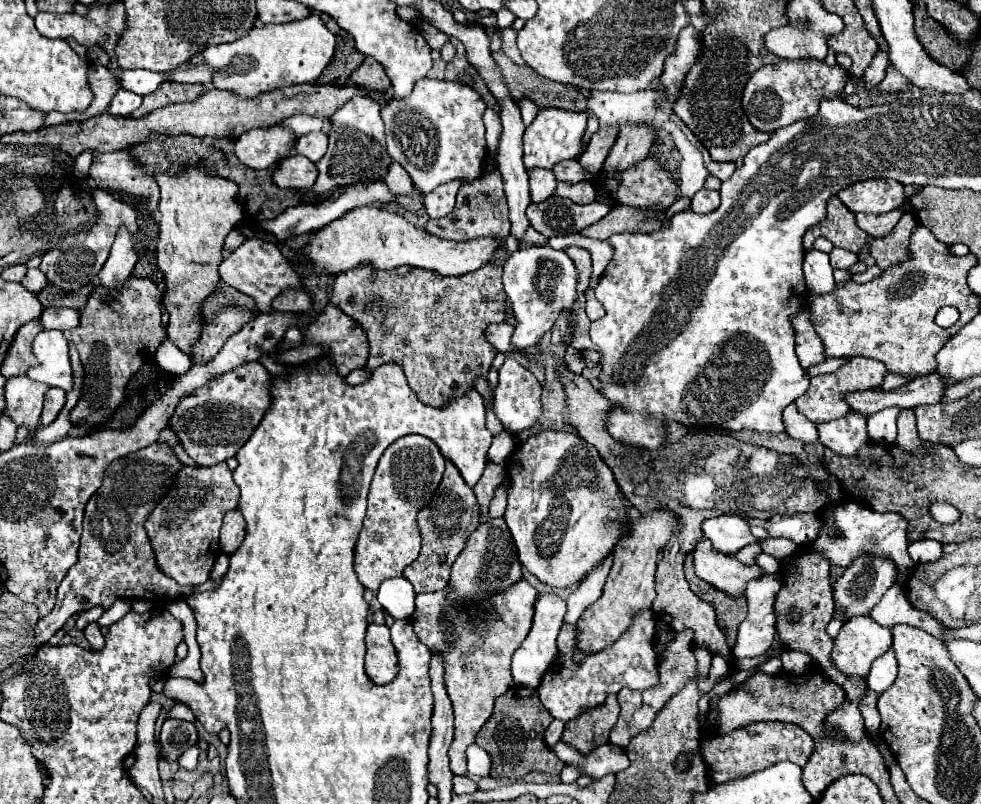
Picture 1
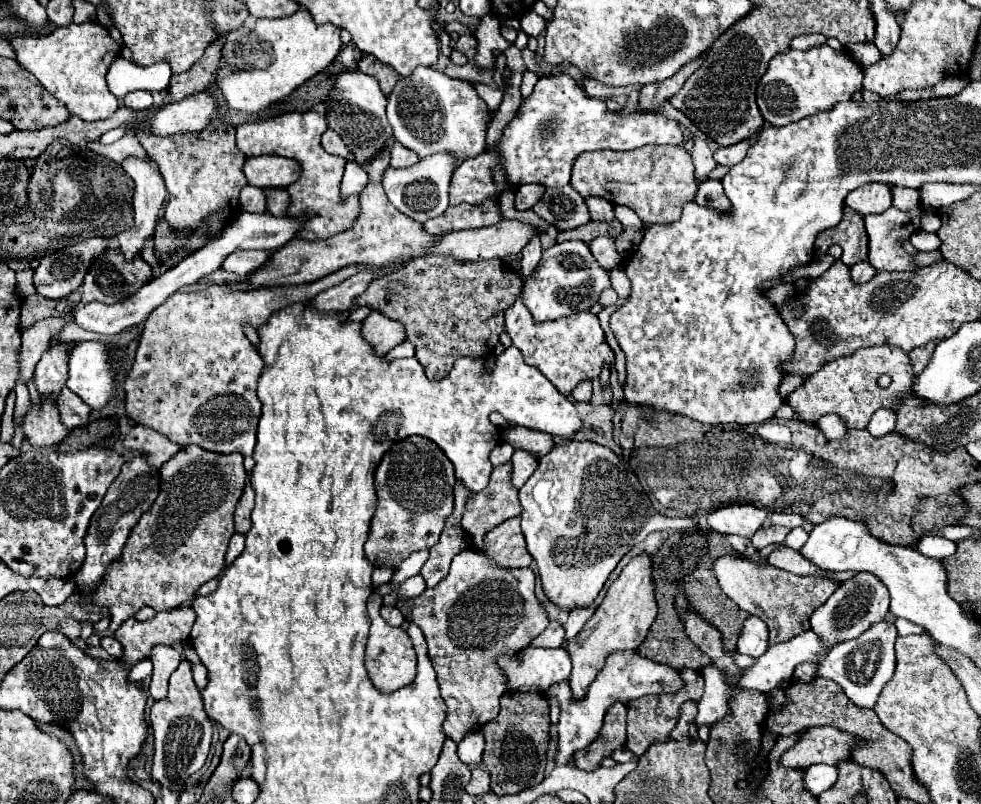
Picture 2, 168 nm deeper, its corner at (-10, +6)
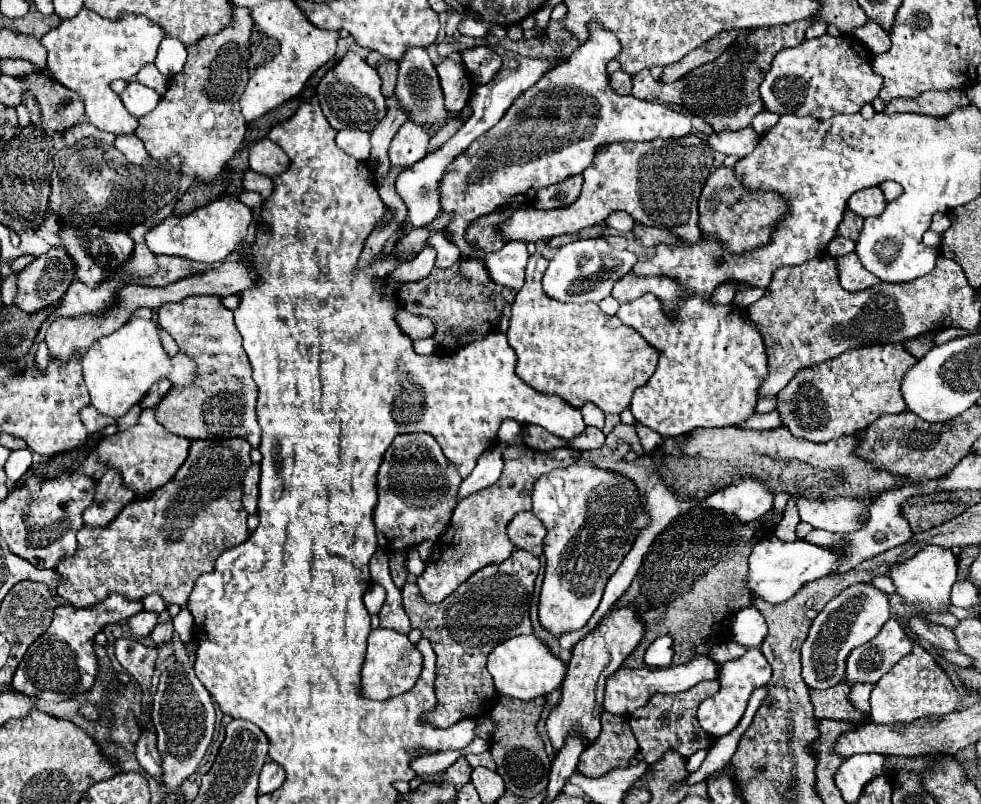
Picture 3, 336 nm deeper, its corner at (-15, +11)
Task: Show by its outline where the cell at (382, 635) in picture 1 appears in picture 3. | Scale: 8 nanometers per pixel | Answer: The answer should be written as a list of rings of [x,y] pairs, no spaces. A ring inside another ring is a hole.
[[[373,629],[367,643],[367,655],[361,669],[361,695],[367,699],[389,699],[399,693],[407,693],[419,673],[421,673],[423,657],[413,643],[409,643],[407,635],[401,635],[393,629]]]

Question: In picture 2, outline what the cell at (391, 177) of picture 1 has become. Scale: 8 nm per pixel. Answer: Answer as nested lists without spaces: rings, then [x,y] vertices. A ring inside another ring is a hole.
[[[394,142],[392,150],[390,150],[390,166],[392,168],[410,168],[416,162],[418,162],[418,156],[414,156],[414,152],[410,152],[402,144]]]

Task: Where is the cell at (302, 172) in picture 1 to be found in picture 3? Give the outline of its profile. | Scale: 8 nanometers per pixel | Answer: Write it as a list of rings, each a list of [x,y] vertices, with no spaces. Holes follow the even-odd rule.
[[[263,137],[249,149],[249,167],[267,177],[287,171],[287,155],[271,139]]]

